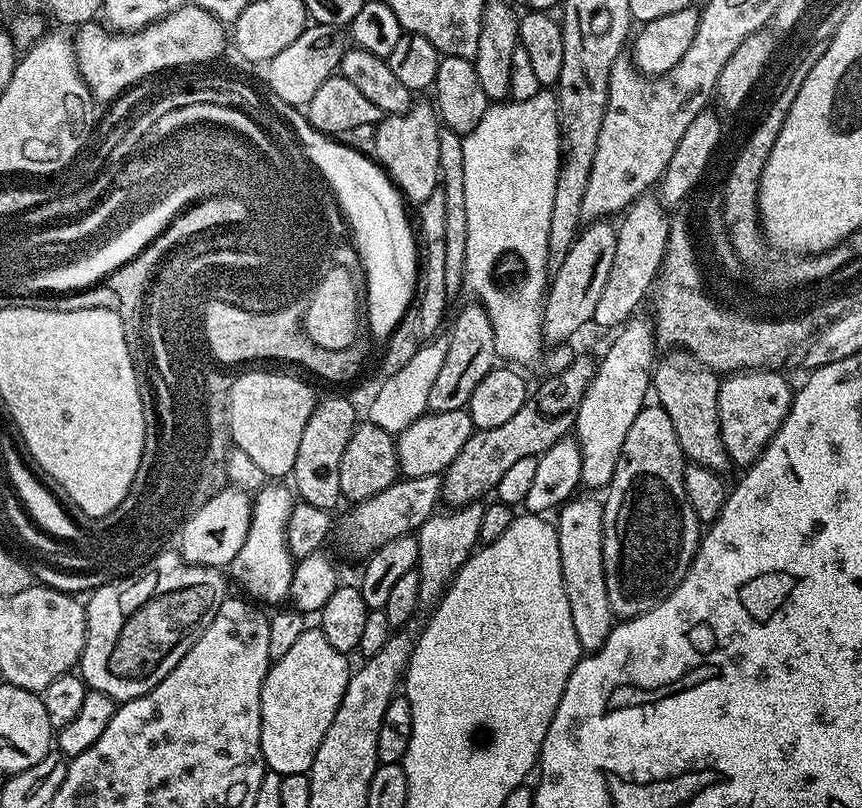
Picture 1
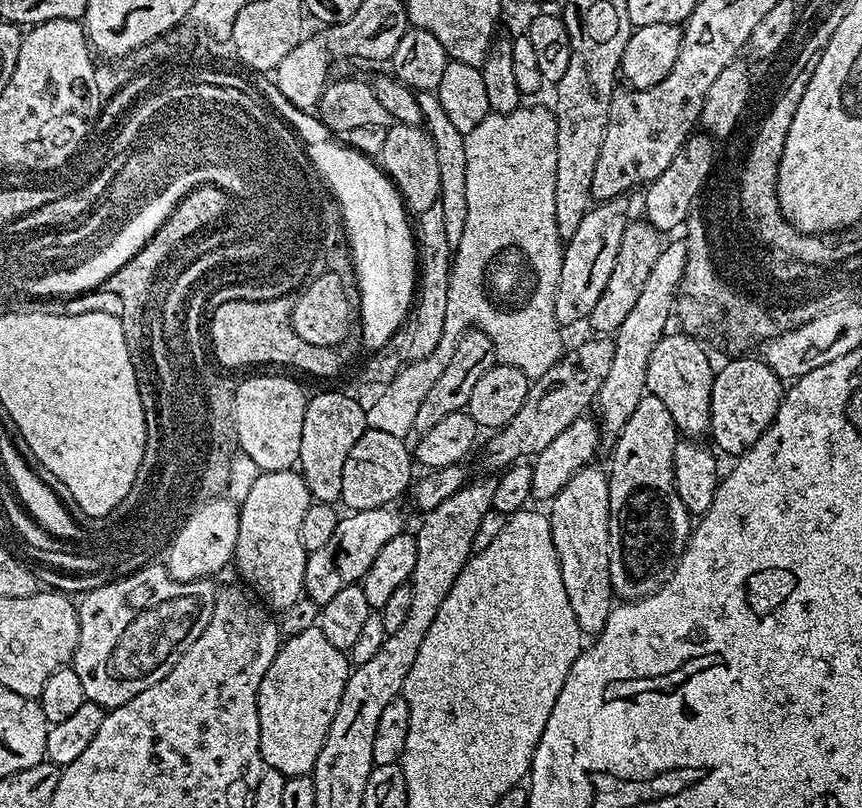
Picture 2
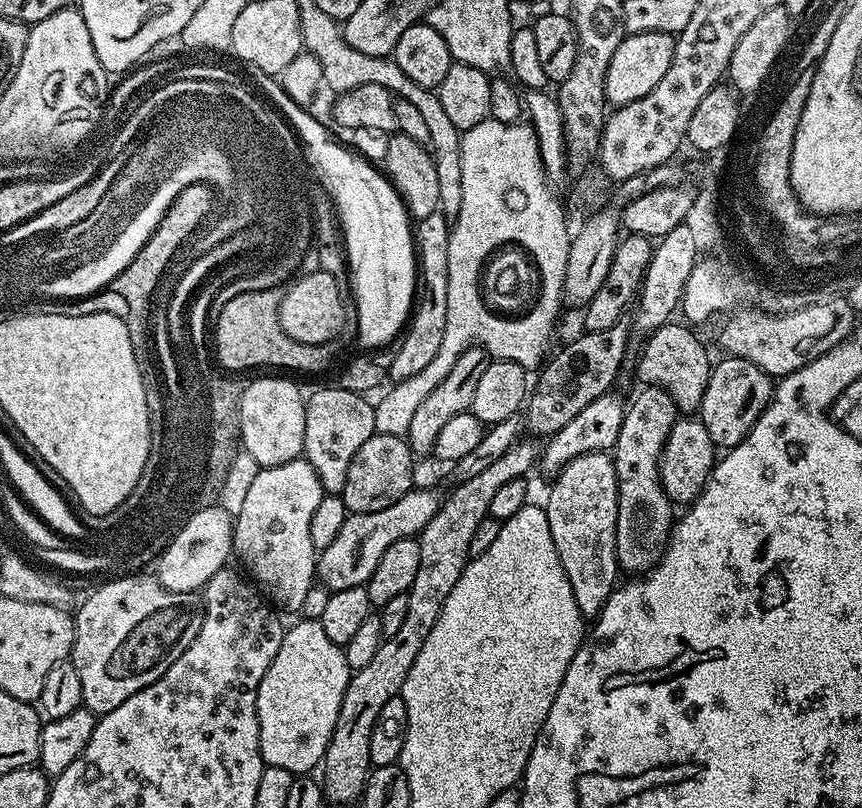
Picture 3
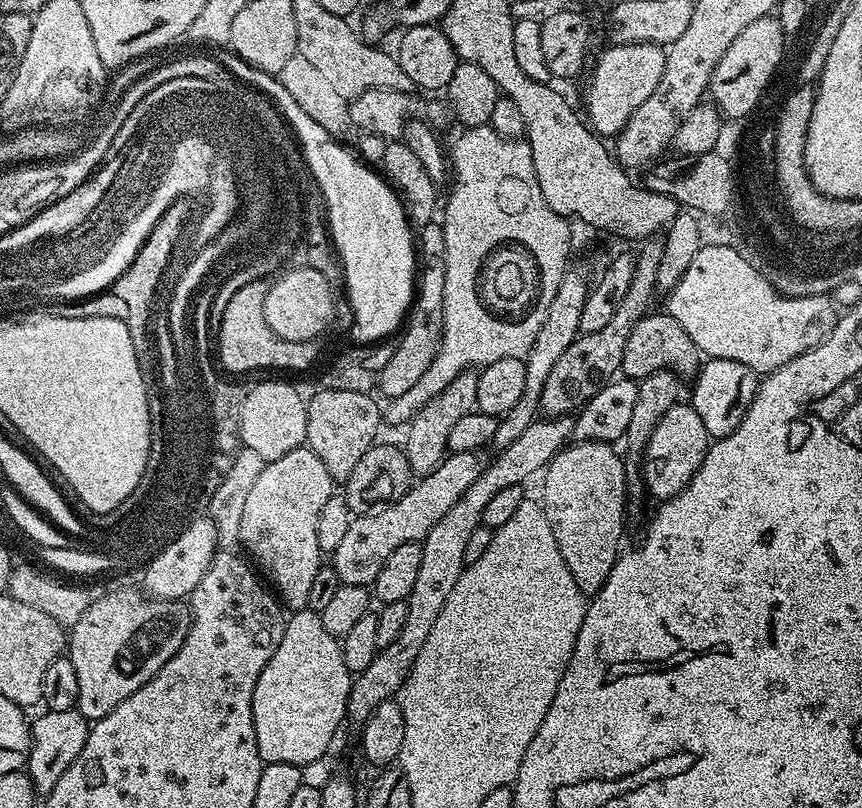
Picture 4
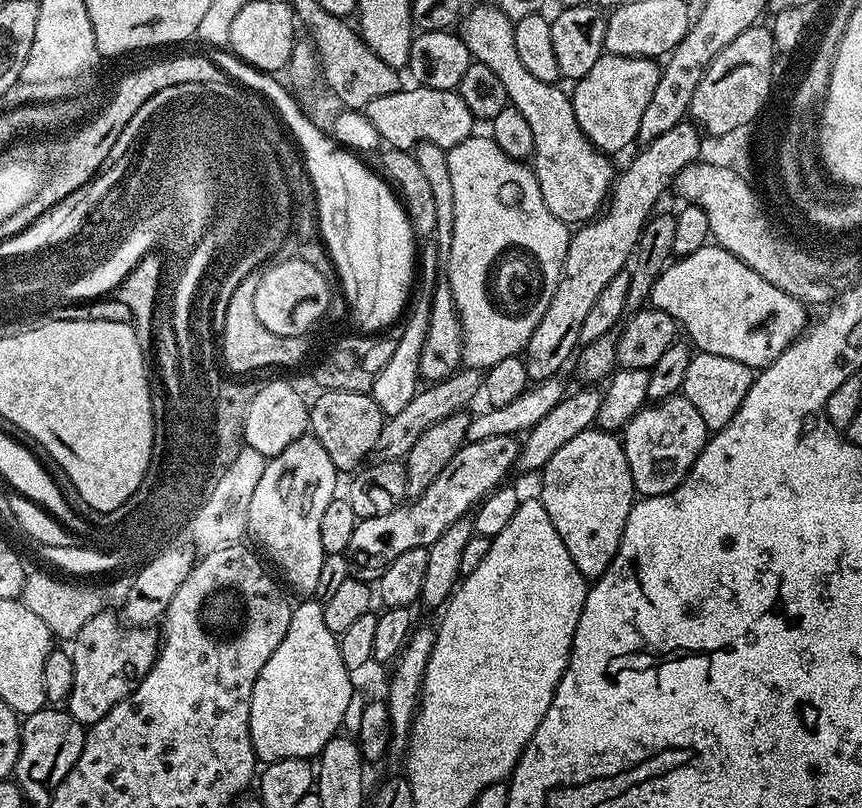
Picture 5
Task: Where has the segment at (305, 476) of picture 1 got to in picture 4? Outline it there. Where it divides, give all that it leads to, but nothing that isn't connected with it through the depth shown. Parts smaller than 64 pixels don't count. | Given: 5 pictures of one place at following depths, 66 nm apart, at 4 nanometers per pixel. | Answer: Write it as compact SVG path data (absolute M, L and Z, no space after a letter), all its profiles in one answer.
M325 387L319 391L307 401L306 444L318 458L322 458L322 466L326 466L333 482L346 482L350 474L354 474L354 466L358 466L362 454L377 443L379 436L376 435L382 429L382 408L379 403L376 405L377 397L367 392Z

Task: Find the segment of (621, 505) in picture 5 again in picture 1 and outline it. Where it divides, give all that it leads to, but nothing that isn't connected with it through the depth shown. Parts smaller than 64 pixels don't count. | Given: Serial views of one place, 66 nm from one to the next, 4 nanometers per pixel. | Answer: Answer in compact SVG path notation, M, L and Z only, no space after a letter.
M577 494L559 509L555 517L556 533L558 534L558 554L562 558L562 578L566 586L566 598L570 598L570 618L574 621L574 634L578 634L578 642L585 653L599 652L612 633L614 613L610 606L610 598L606 598L606 578L602 562L602 542L604 541L603 503L595 500L595 495Z

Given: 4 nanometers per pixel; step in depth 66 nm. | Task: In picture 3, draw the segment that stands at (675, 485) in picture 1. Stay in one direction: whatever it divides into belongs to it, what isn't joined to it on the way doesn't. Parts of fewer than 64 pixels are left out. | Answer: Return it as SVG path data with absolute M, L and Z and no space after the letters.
M644 386L625 407L622 430L611 453L618 478L618 526L616 527L616 563L619 571L644 574L660 562L674 527L674 505L660 481L660 455L672 427L678 419L674 398L661 388Z

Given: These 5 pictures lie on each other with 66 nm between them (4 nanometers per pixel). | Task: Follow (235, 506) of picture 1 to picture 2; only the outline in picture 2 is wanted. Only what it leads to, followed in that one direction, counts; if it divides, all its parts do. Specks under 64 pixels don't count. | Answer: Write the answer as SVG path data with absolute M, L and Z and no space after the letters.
M222 498L216 504L196 508L194 514L176 531L171 544L166 549L166 567L168 573L182 582L202 580L215 577L215 572L220 572L224 567L233 563L236 555L236 543L238 542L238 526L240 525L240 510L233 501Z

